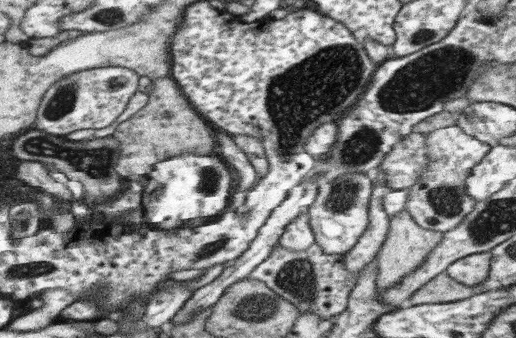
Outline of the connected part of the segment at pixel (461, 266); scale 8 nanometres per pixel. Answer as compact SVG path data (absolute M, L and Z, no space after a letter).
M479 252L455 260L445 270L445 274L463 286L479 286L485 280L489 280L489 266L491 266L491 252Z

